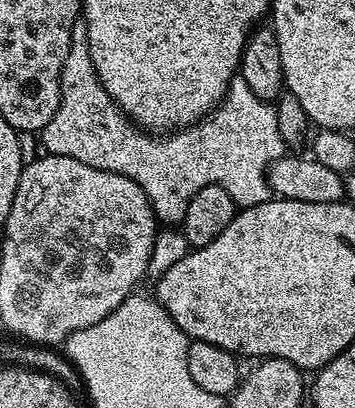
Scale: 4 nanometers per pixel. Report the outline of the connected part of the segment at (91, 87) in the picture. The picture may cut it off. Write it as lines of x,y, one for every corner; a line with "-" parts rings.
78,21
73,26
71,33
71,45
67,49
67,57
65,64
61,70
61,100
59,101
59,109
55,109
55,117
51,117
51,121
47,121
45,128
39,133
39,139
45,146
44,150
50,155
62,155
63,157
75,157
75,161
83,161
83,165
91,165
91,169
103,169
107,173
119,173
123,177
131,177
131,181
135,181
135,185
139,185
139,189
143,189
143,193
147,197
147,201
152,205
153,212
157,214
158,220
162,224
173,223
180,224
181,218
187,213
187,205
191,201
191,197
195,197
195,193
199,193
199,189
203,189
207,185
214,183
223,189
227,189
227,193
231,193
231,201
235,201
238,208
254,207
260,203
267,202
271,197
269,189
269,164
278,158
286,150
286,143
279,133
279,117
277,116
277,108
268,99
260,99
255,97
255,93
251,93
246,83
240,77
234,78
229,88
225,91
219,106
212,111
211,114
205,116
199,123
193,123
189,127
180,128
176,133
166,134
164,137
154,137
148,131
142,131
135,123
131,123
126,115
115,105
115,101
111,101
111,97
107,93
107,89
103,89
103,85
99,81
99,77
95,73
95,65
89,56
89,40
85,38
84,22

